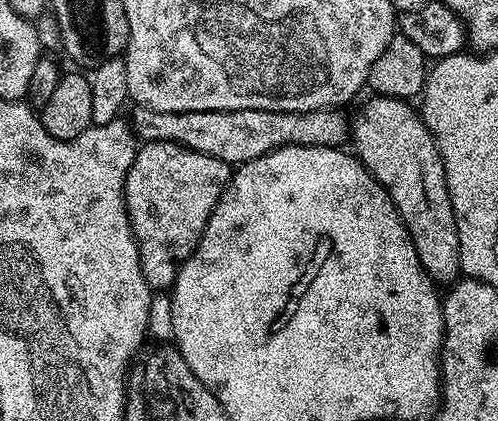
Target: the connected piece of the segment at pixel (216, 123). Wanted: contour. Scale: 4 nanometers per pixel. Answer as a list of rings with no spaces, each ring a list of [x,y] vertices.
[[[140,106],[132,109],[131,127],[138,141],[175,142],[184,148],[195,150],[199,154],[211,154],[231,166],[246,164],[271,150],[286,148],[292,144],[299,146],[323,146],[324,148],[341,148],[347,140],[347,116],[337,108],[320,108],[314,112],[272,112],[271,110],[207,110],[206,112],[160,112]]]

